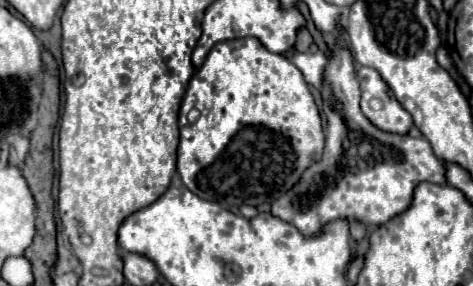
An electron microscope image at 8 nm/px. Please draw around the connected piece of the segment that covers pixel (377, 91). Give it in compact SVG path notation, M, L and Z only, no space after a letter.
M360 67L358 79L362 87L362 103L360 109L382 131L406 135L412 127L412 117L402 105L396 101L388 85L382 81L380 73L372 67Z

